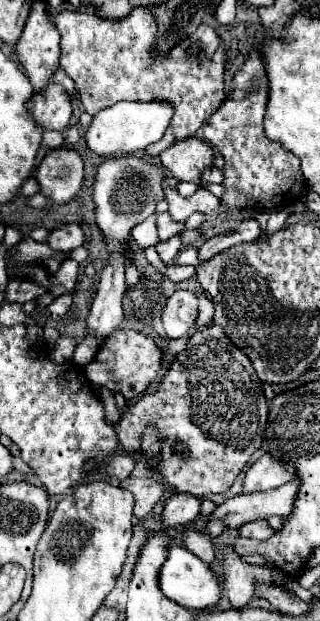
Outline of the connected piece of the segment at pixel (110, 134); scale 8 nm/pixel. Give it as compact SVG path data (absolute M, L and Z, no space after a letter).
M121 101L121 103L115 103L107 109L101 109L93 117L93 121L85 133L87 147L101 157L115 157L121 153L141 151L165 135L167 127L171 123L171 117L173 117L173 105L169 105L165 101L147 101L147 103Z

